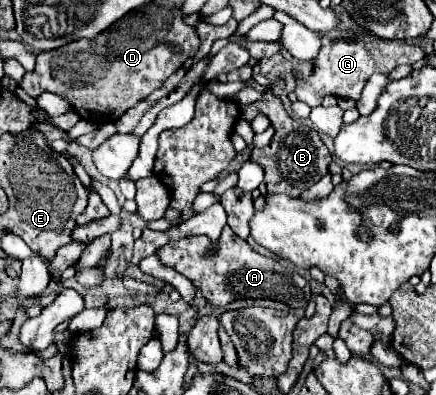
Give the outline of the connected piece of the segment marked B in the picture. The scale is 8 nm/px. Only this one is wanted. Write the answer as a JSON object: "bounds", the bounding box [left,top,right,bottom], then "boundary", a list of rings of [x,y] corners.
{"bounds":[240,92,333,198],"boundary":[[[265,92],[263,102],[241,105],[240,110],[241,119],[249,122],[259,112],[265,112],[269,116],[273,128],[275,128],[275,136],[273,136],[271,144],[265,146],[265,148],[255,148],[251,152],[251,160],[261,164],[261,168],[265,170],[265,184],[267,184],[269,194],[285,194],[289,198],[299,198],[303,190],[307,190],[309,186],[319,182],[329,172],[329,164],[333,160],[331,160],[329,150],[321,142],[317,130],[289,118],[289,114],[285,112],[281,100],[273,92]]]}

